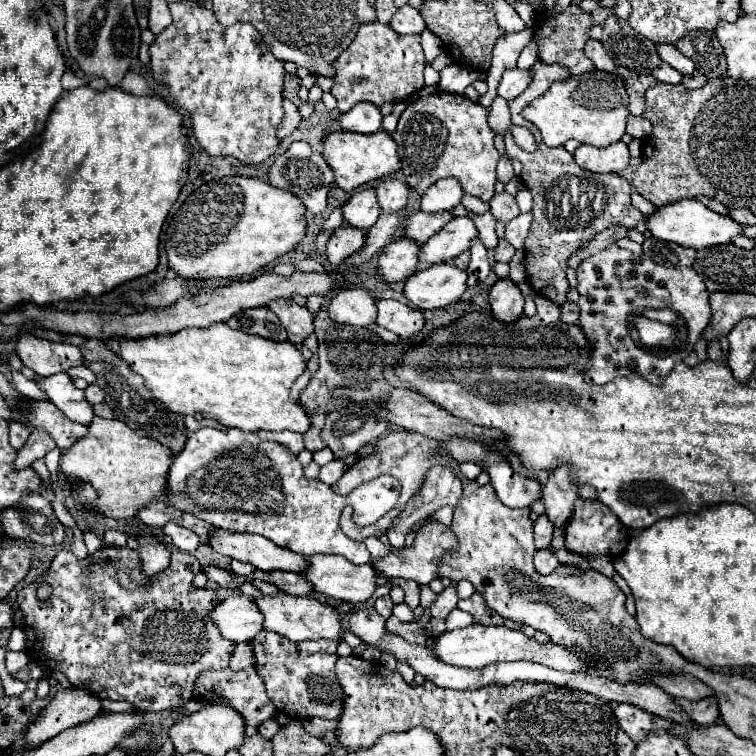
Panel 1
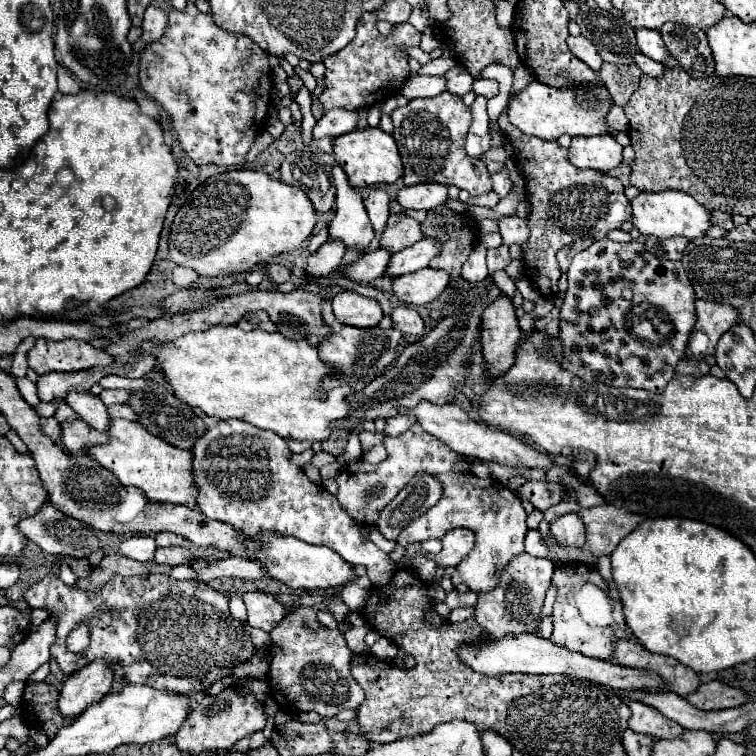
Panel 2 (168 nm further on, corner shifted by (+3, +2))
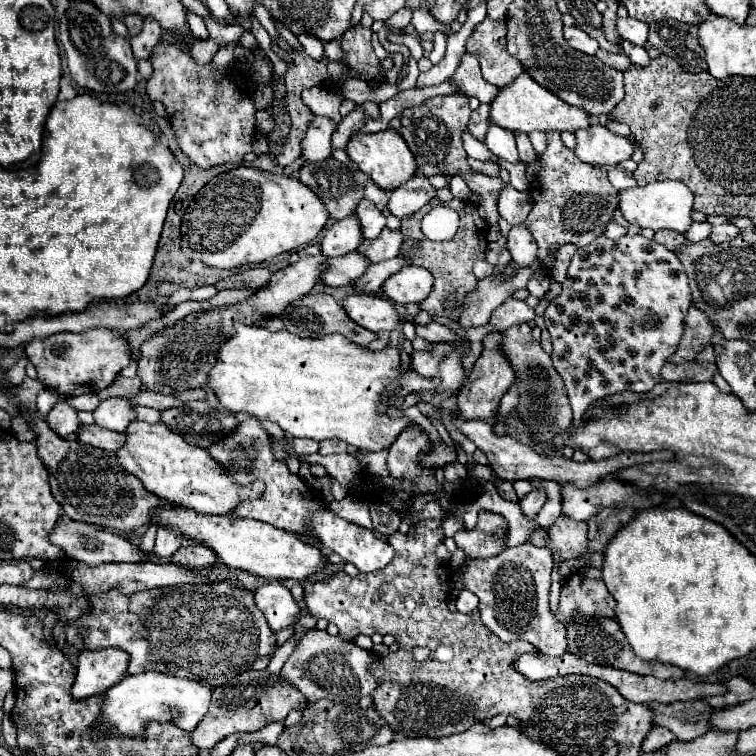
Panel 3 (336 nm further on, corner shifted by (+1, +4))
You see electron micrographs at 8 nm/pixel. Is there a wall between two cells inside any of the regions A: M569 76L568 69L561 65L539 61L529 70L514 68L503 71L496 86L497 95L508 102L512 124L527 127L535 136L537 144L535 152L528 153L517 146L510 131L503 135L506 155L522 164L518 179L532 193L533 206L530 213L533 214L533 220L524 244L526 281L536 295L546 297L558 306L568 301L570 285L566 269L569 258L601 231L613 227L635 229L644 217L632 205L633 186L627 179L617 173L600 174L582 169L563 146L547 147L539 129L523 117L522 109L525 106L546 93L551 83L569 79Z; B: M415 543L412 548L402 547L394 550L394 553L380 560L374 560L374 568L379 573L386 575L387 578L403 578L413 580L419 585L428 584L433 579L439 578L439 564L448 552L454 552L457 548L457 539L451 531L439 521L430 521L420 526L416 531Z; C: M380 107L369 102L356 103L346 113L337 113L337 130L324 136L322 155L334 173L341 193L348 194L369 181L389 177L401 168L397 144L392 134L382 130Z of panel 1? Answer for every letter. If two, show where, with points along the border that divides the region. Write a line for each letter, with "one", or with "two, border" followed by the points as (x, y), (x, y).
A: two, border (529, 69), (530, 80), (528, 85), (520, 94), (507, 101)
B: one
C: two, border (337, 129), (359, 133), (381, 130)

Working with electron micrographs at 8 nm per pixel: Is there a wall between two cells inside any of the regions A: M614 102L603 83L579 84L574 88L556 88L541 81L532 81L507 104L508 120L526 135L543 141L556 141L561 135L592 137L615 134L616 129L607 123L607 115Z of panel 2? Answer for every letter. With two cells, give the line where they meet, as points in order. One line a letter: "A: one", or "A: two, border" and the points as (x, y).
A: one

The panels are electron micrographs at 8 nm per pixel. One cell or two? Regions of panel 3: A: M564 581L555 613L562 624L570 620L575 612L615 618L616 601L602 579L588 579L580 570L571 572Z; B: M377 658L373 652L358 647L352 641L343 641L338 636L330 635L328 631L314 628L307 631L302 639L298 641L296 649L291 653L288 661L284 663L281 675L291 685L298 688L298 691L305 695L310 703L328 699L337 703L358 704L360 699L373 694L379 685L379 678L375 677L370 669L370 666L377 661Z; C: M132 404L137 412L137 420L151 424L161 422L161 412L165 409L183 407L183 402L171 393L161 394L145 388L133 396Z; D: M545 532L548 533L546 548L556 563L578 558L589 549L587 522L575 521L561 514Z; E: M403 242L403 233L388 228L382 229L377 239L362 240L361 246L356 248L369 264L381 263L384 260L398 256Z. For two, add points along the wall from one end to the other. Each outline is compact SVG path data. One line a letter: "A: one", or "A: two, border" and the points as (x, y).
A: one
B: one
C: two, border (135, 406), (137, 404), (152, 406), (160, 412)
D: one
E: one

